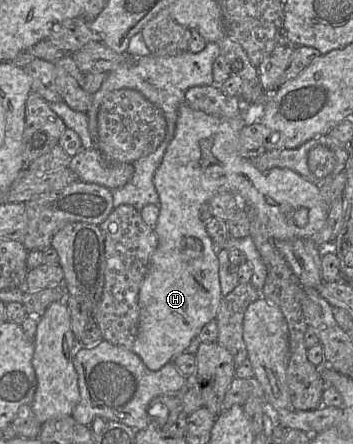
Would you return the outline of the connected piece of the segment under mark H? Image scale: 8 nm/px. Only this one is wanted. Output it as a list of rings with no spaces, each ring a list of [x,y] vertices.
[[[240,99],[240,115],[233,119],[220,119],[211,115],[208,115],[202,111],[191,108],[186,102],[182,103],[178,109],[178,116],[176,121],[175,134],[171,142],[169,143],[162,162],[157,168],[154,174],[154,185],[159,196],[159,215],[157,223],[154,227],[154,232],[158,239],[158,245],[154,253],[152,254],[148,270],[145,278],[142,282],[139,291],[138,305],[139,305],[139,324],[136,339],[134,341],[132,351],[140,357],[145,366],[151,371],[158,371],[167,363],[173,362],[175,358],[180,356],[187,347],[189,347],[191,341],[197,337],[203,326],[212,320],[216,319],[217,312],[222,301],[223,295],[221,293],[220,279],[219,279],[219,260],[217,256],[217,248],[214,245],[212,239],[209,237],[205,223],[199,217],[200,207],[204,203],[208,203],[209,200],[219,193],[232,194],[237,202],[242,205],[252,205],[258,213],[262,223],[267,228],[269,234],[274,240],[290,240],[299,238],[312,239],[317,233],[319,233],[327,225],[327,216],[329,207],[323,200],[320,189],[318,186],[308,181],[293,170],[287,168],[272,168],[268,171],[258,170],[250,159],[240,156],[237,152],[237,144],[240,131],[245,127],[245,119],[243,118],[244,104]]]

